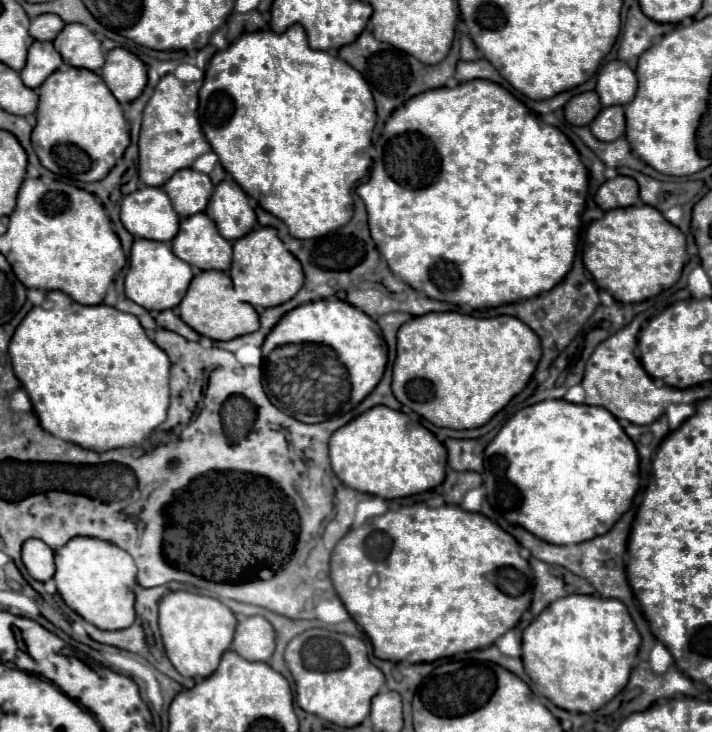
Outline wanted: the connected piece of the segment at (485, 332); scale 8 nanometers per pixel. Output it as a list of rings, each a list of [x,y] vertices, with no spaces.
[[[430,312],[402,324],[392,374],[396,400],[434,426],[466,430],[484,426],[532,378],[540,360],[538,336],[514,316],[474,318]]]

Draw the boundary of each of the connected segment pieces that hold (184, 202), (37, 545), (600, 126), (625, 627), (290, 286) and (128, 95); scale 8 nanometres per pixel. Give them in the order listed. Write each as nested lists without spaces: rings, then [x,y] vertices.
[[[192,168],[178,170],[166,184],[164,192],[172,200],[172,206],[176,212],[186,218],[196,212],[204,212],[208,198],[214,190],[214,184],[210,182],[208,174],[196,172]]]
[[[28,538],[22,544],[22,562],[28,574],[40,582],[46,582],[54,576],[54,550],[42,540]]]
[[[622,106],[602,108],[600,114],[596,116],[596,120],[590,124],[590,130],[598,140],[604,140],[604,142],[612,142],[612,140],[620,138],[626,130]]]
[[[570,594],[542,610],[522,634],[522,662],[536,690],[568,712],[596,712],[628,682],[640,634],[620,600]]]
[[[256,228],[234,242],[234,262],[230,268],[230,278],[234,282],[234,290],[242,302],[252,306],[278,306],[290,300],[304,286],[304,272],[300,260],[284,246],[278,238],[276,228]]]
[[[126,48],[110,50],[98,74],[104,78],[114,98],[122,104],[136,100],[146,86],[146,66]]]

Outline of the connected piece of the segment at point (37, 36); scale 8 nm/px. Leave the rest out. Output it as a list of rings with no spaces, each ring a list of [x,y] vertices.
[[[40,14],[30,22],[30,36],[34,40],[54,40],[64,22],[56,14]]]

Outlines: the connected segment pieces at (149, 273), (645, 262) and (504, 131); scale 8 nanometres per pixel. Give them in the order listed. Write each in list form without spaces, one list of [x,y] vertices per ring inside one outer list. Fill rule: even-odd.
[[[136,238],[130,250],[130,266],[126,274],[126,296],[146,310],[176,308],[184,298],[194,274],[184,260],[176,260],[170,244],[156,244],[154,240]]]
[[[640,204],[608,210],[600,220],[592,222],[586,232],[588,250],[584,250],[584,266],[592,274],[596,286],[612,294],[618,302],[642,302],[668,290],[682,274],[686,264],[686,238],[656,208]]]
[[[470,80],[454,88],[436,88],[422,92],[420,96],[414,96],[396,108],[386,120],[380,140],[376,142],[376,158],[370,180],[366,184],[360,184],[356,188],[356,194],[366,204],[372,240],[376,242],[380,256],[388,262],[388,268],[394,272],[394,276],[404,280],[414,290],[424,292],[428,298],[452,304],[468,304],[474,310],[490,310],[548,292],[568,274],[572,268],[572,258],[576,254],[580,216],[584,212],[588,196],[588,170],[582,164],[580,154],[572,142],[556,126],[542,122],[500,84],[494,84],[490,80]]]

